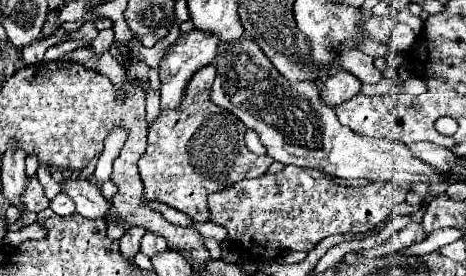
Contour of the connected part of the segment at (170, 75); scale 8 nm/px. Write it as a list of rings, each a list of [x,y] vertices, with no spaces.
[[[192,30],[190,34],[184,34],[174,46],[170,46],[168,54],[164,56],[164,62],[160,64],[160,82],[162,82],[162,110],[166,108],[178,108],[188,82],[192,80],[192,74],[196,74],[196,70],[212,64],[216,60],[216,48],[218,48],[218,38],[212,34],[204,34],[200,30]]]

